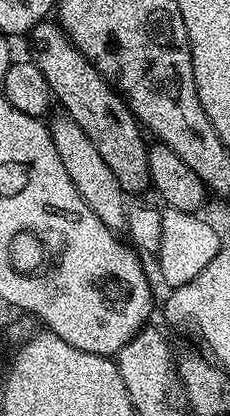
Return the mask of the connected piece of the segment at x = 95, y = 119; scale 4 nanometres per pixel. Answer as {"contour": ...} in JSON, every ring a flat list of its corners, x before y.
{"contour":[[48,18,42,20,40,24,36,24,29,33,29,39,31,39,30,59,41,70,45,82,49,82,52,97,57,101,57,104,60,104,67,111,64,113,69,119,88,135,89,141,93,142,93,145,97,148,97,154,101,154,101,158,105,158,109,170,113,170,117,182,121,182,124,192,134,194,134,192,148,191,151,183,149,158,147,157,148,141,143,140,143,136,145,137,144,129,136,120,134,114,131,113,131,107,129,107,127,101,87,61,85,54,81,54,81,50,77,50,75,43,67,37,54,19]]}

